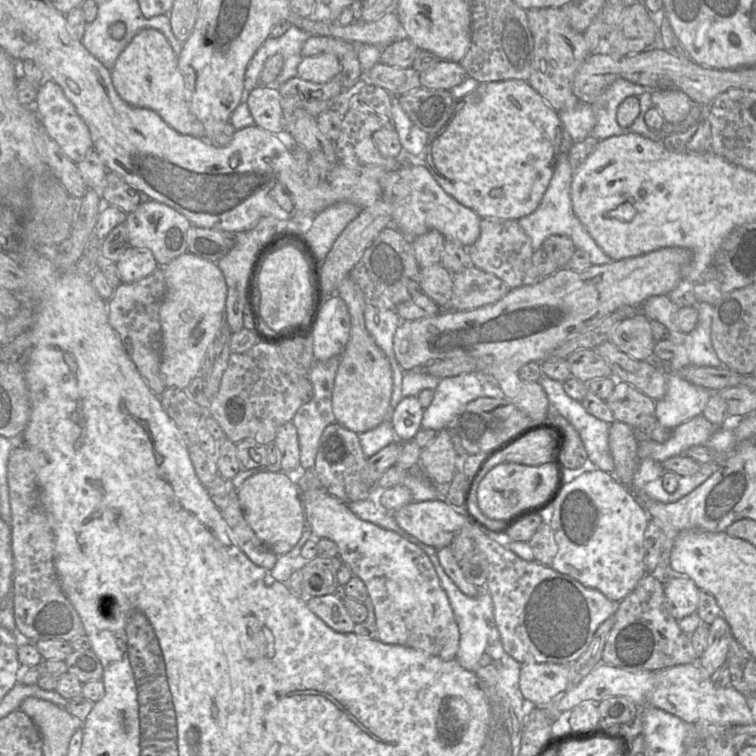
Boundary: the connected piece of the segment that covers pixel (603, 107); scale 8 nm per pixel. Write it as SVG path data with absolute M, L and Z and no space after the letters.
M620 78L614 81L602 95L591 104L596 117L596 125L590 136L600 140L612 136L624 135L623 129L617 122L617 110L621 102L630 96L639 97L649 91L645 86L632 83Z

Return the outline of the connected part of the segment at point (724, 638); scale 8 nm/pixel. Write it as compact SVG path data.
M720 615L709 625L707 647L698 660L698 665L708 675L714 672L726 662L729 644L733 635L731 627L726 619Z

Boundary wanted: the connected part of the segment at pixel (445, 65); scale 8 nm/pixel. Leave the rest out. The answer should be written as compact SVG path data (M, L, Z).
M440 60L433 69L420 73L420 82L423 88L450 90L466 77L460 63Z

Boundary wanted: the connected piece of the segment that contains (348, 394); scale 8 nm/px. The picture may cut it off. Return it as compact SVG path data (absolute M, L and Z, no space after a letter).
M347 276L339 284L336 294L344 300L347 306L351 330L336 373L332 396L333 413L337 423L360 434L387 420L393 392L393 374L387 356L365 326L366 304L360 286L350 276Z

